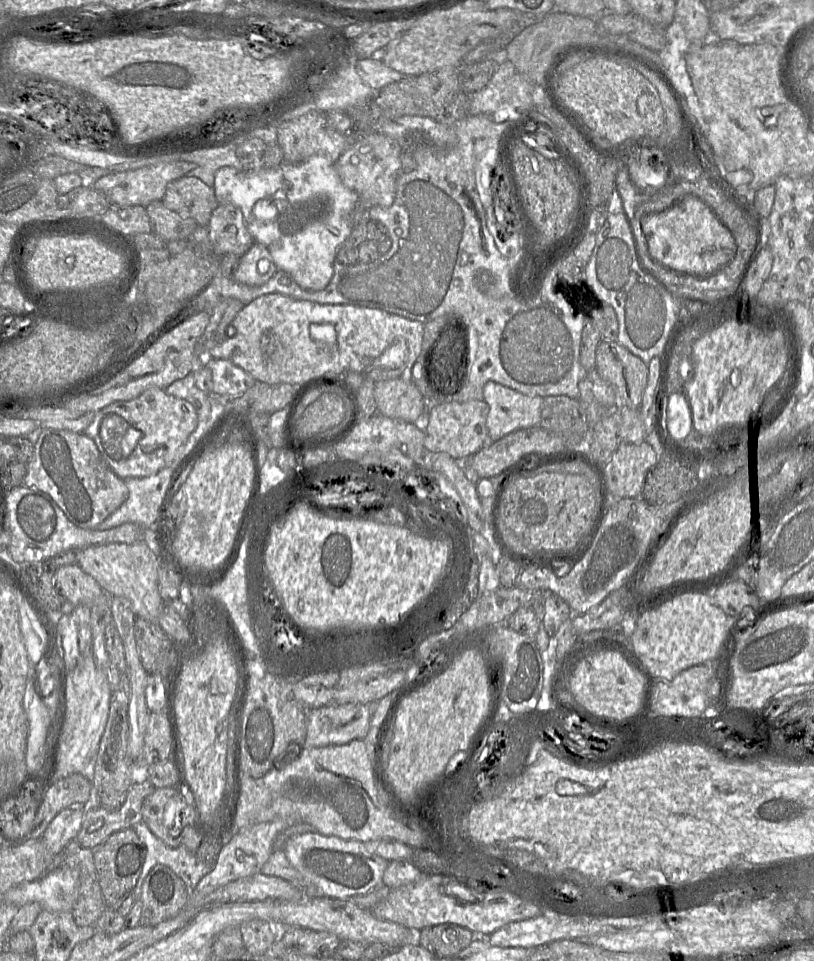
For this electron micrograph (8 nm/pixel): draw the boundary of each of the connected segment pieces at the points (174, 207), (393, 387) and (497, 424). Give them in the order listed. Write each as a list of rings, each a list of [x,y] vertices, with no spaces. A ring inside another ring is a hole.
[[[192,176],[171,181],[166,187],[162,202],[168,209],[191,218],[204,227],[207,227],[213,211],[218,206],[214,189]]]
[[[411,380],[378,381],[374,385],[374,398],[379,414],[414,423],[426,431],[426,400]]]
[[[488,381],[483,387],[483,399],[489,406],[486,426],[491,441],[497,441],[516,430],[540,425],[543,397],[525,395],[494,381]]]

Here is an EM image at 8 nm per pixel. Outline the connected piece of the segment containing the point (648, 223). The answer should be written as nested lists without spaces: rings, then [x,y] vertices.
[[[685,196],[663,211],[646,215],[642,219],[642,231],[651,257],[680,273],[711,275],[726,266],[736,254],[736,244],[730,230],[695,196]]]

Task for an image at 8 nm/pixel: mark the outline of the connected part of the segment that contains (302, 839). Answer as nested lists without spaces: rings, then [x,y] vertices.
[[[310,831],[291,835],[280,835],[275,849],[282,849],[289,862],[306,879],[310,896],[327,896],[349,899],[368,893],[382,884],[384,871],[389,861],[370,852],[363,842],[342,839],[333,835]]]

